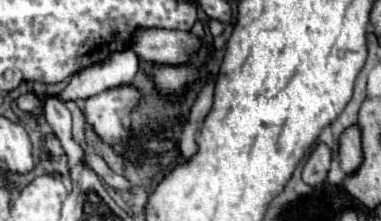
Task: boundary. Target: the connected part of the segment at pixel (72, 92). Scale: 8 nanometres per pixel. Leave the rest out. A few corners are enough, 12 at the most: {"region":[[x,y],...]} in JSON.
{"region":[[117,51],[71,77],[61,99],[97,95],[131,83],[139,59]]}

